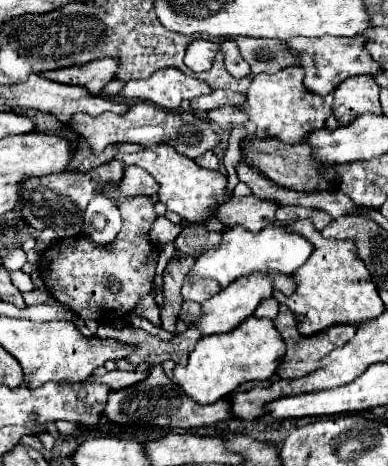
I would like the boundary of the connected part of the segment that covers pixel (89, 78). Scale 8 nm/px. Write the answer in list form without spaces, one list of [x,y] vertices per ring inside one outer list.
[[[98,59],[94,63],[86,63],[80,67],[66,67],[66,69],[56,69],[48,71],[46,77],[50,77],[56,83],[66,83],[66,85],[82,85],[86,87],[92,95],[100,95],[100,89],[114,79],[116,73],[116,59]]]

